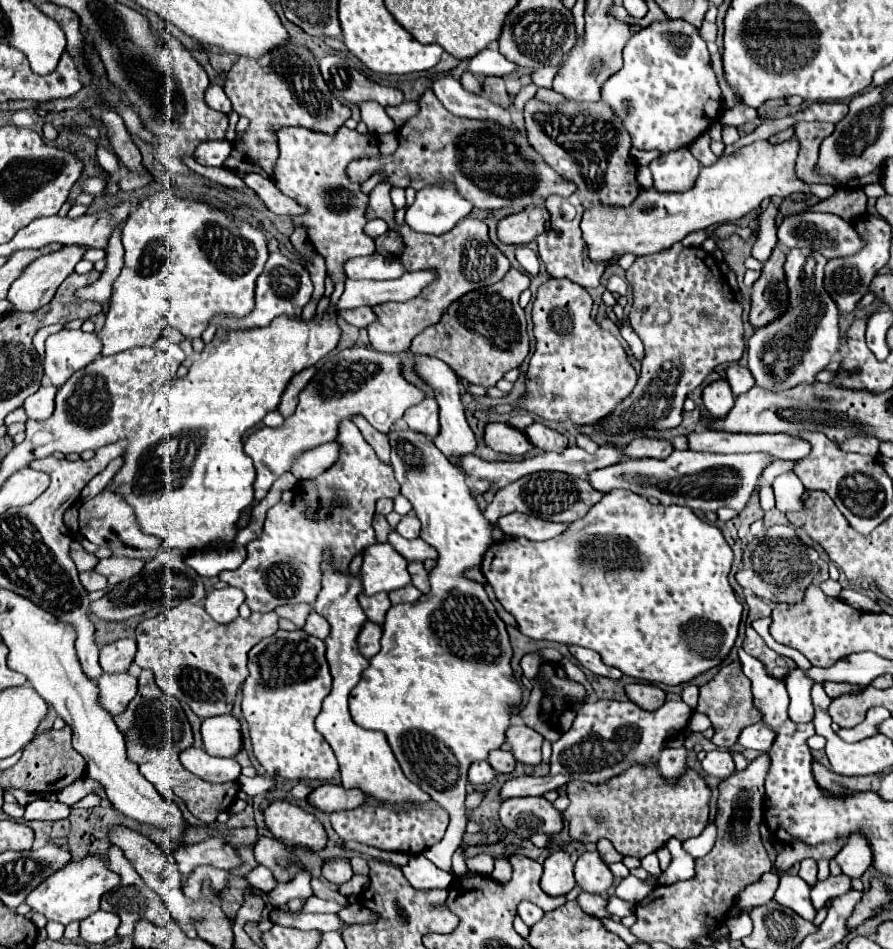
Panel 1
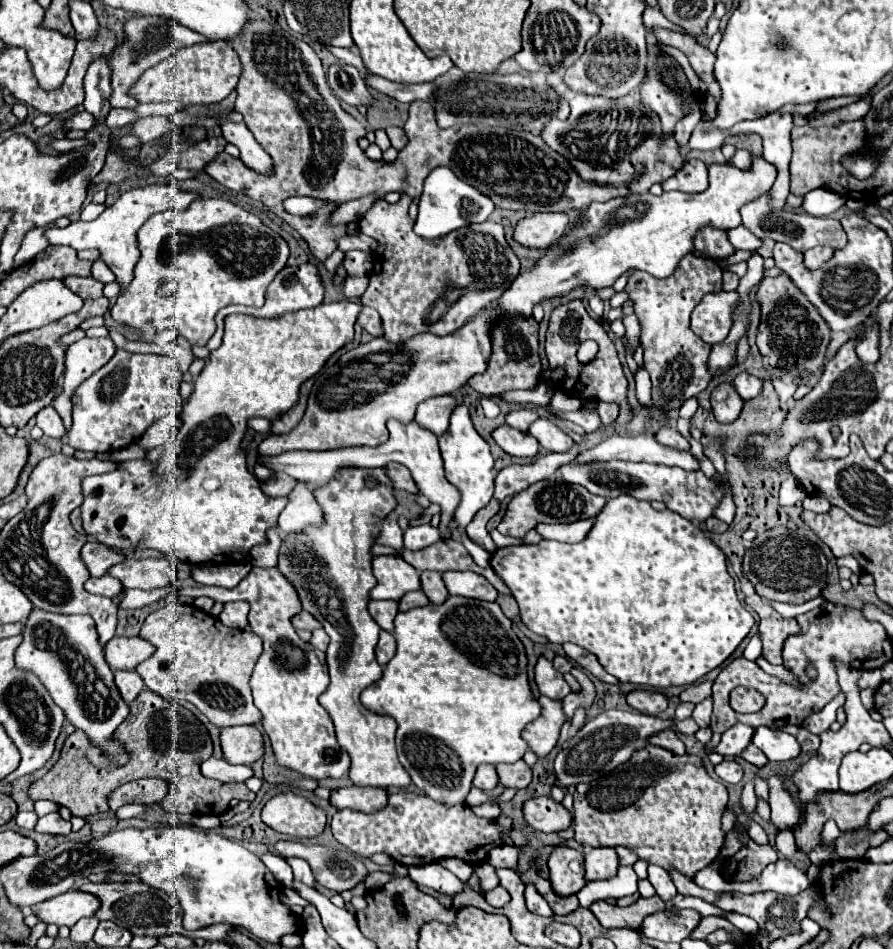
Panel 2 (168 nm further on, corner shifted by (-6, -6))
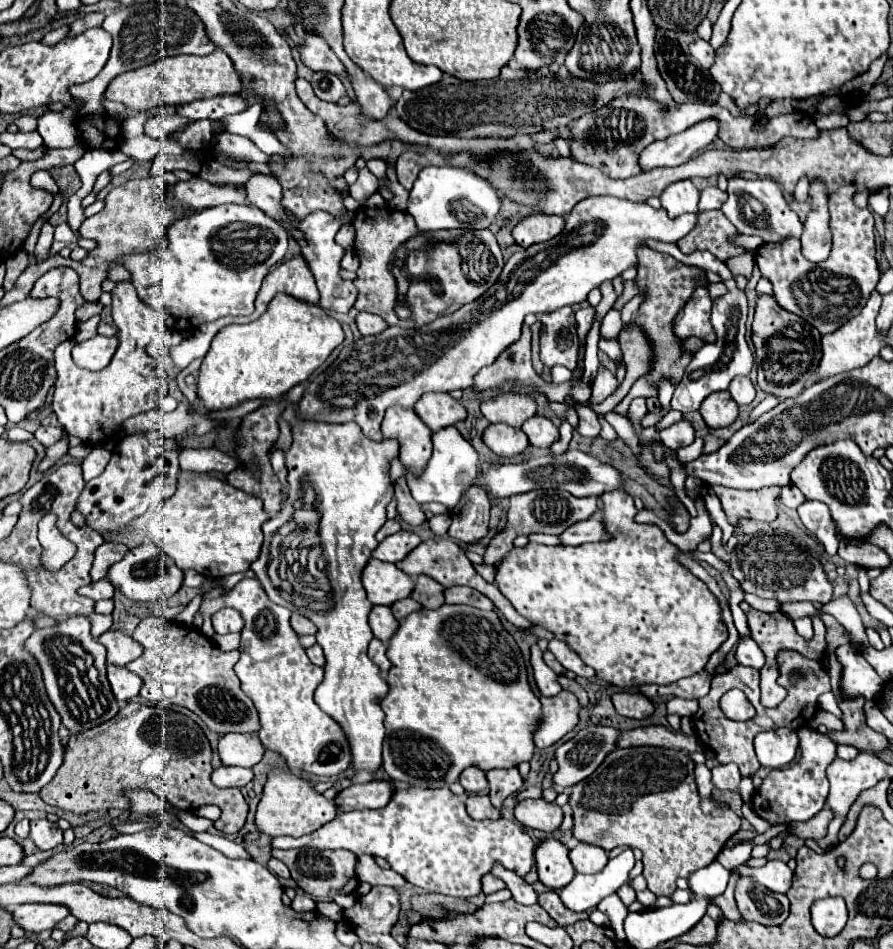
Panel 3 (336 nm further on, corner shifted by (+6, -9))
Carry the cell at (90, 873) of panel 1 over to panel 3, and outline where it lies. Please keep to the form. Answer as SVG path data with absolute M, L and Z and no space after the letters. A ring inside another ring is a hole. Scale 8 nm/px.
M29 903L29 905L17 905L13 909L15 923L31 933L43 929L55 929L57 923L67 915L69 911L65 905L53 905L53 903Z

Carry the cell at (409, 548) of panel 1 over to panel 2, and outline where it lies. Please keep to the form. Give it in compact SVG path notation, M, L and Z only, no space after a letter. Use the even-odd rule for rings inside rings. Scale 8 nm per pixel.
M439 540L435 546L411 552L411 550L403 550L403 560L409 562L413 568L417 568L419 572L423 570L435 570L435 572L447 572L447 570L471 570L475 574L481 574L483 578L487 578L491 582L491 586L499 592L499 594L507 594L511 596L511 590L503 584L503 580L499 580L499 576L495 576L495 570L489 568L481 568L473 562L471 554L465 550L465 546L457 540Z

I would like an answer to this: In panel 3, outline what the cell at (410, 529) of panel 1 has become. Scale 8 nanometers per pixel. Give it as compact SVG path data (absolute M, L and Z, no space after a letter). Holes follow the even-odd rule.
M399 531L395 535L389 535L383 543L379 543L377 549L373 551L373 557L381 559L381 561L397 563L403 557L407 557L419 543L421 543L421 539L419 539L417 533L413 533L413 531Z

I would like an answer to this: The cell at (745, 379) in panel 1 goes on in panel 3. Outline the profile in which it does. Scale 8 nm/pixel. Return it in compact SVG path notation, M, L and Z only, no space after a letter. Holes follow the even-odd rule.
M739 377L739 379L733 379L731 381L729 393L731 393L731 397L733 397L735 403L749 405L753 401L753 397L755 397L755 387L749 381L749 377Z

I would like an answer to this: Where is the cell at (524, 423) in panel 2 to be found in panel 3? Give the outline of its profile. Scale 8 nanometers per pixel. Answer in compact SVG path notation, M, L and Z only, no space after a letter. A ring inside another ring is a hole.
M503 393L481 405L481 413L489 423L505 423L511 427L521 427L525 419L535 415L535 401L527 393Z

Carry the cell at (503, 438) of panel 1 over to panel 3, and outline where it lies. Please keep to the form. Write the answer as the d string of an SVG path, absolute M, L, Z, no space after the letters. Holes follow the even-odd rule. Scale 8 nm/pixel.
M505 423L489 425L483 433L483 441L493 453L497 453L501 457L515 457L515 455L523 453L529 445L527 435L521 429L509 427Z

